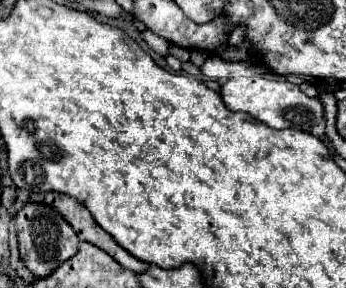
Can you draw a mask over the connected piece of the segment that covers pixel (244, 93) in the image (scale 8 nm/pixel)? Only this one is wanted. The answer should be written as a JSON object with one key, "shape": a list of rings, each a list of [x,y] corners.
{"shape":[[[230,78],[226,84],[222,84],[220,96],[230,110],[246,112],[270,128],[298,128],[310,132],[312,126],[324,120],[322,102],[318,98],[306,96],[296,84],[290,84],[288,80],[274,82],[266,78]]]}

